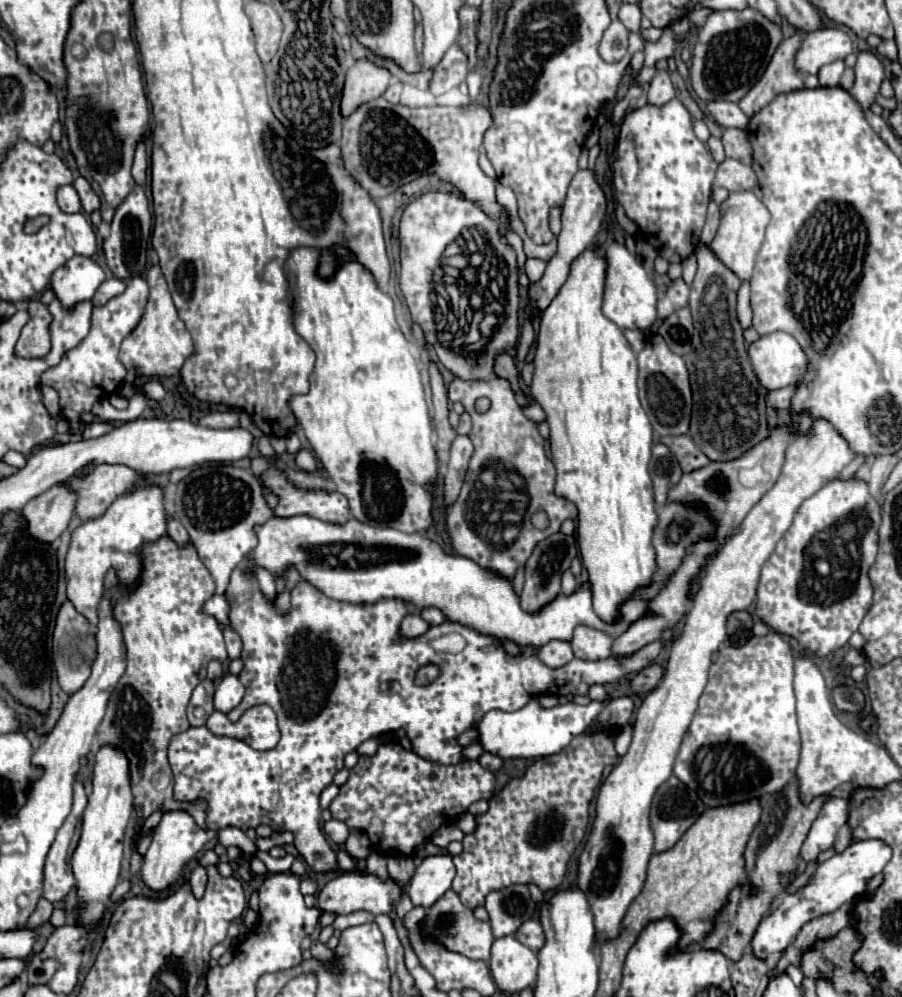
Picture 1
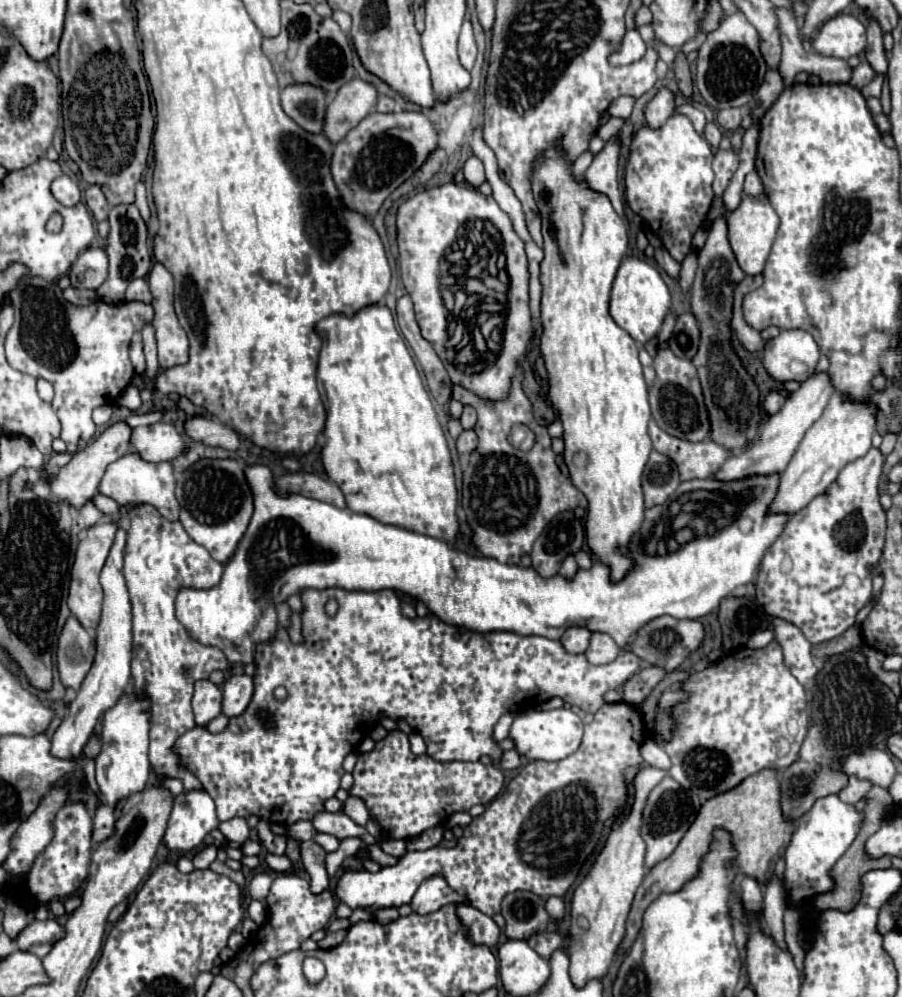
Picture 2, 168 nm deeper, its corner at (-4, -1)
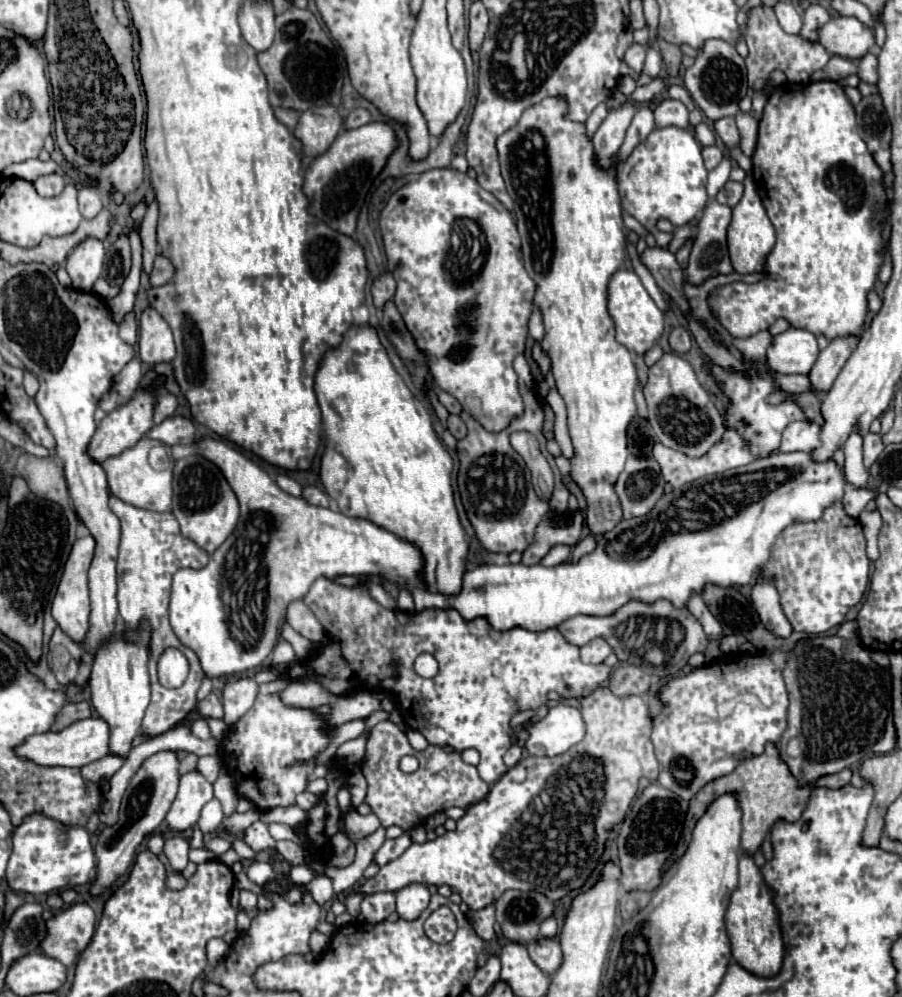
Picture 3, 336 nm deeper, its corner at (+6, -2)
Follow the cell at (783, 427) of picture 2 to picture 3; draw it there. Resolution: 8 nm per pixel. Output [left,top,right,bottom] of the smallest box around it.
[809,335,859,393]

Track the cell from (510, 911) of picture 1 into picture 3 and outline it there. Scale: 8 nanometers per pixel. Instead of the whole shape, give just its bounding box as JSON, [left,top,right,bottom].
[497,891,555,945]

